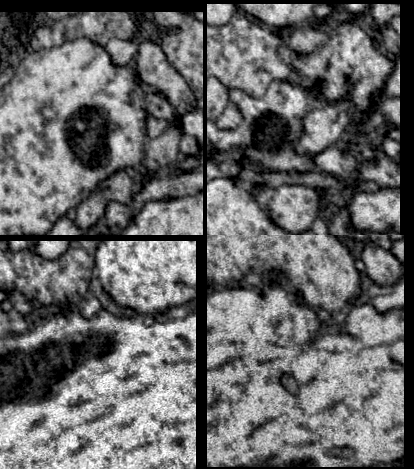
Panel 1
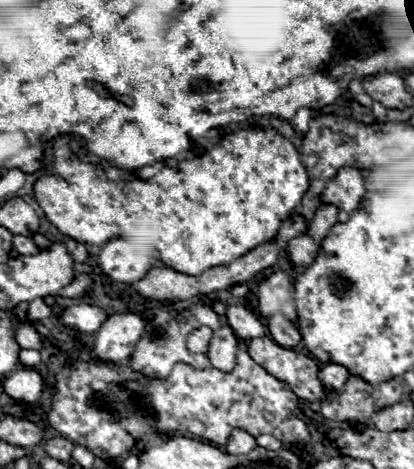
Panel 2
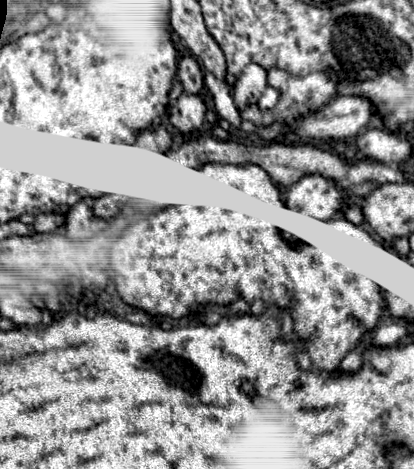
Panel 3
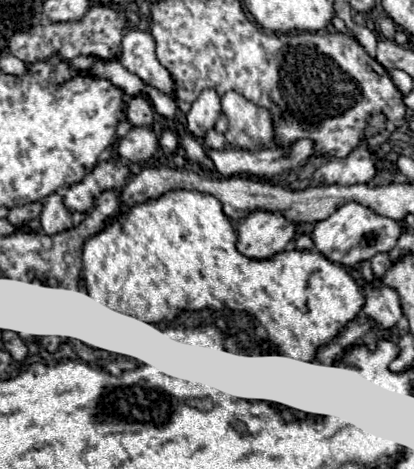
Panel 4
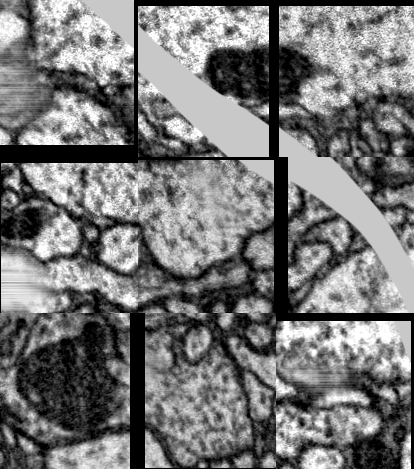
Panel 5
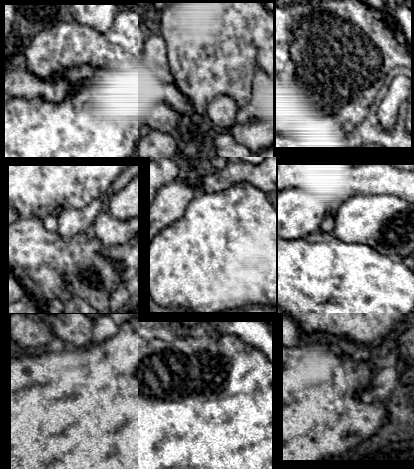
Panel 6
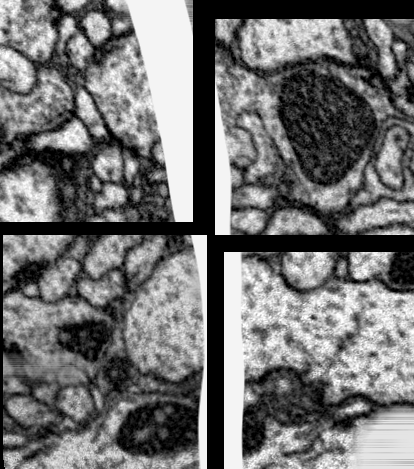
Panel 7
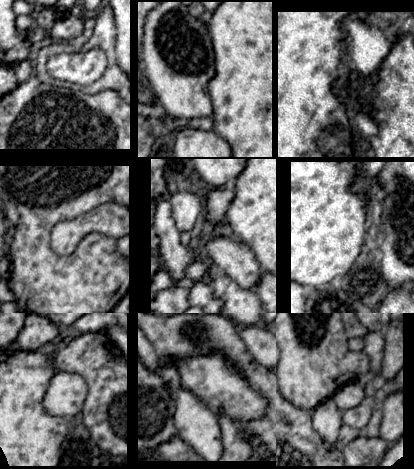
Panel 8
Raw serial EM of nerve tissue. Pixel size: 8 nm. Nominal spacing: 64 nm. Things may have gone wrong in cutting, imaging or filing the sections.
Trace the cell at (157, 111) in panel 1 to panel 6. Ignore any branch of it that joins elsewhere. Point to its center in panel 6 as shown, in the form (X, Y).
(162, 116)

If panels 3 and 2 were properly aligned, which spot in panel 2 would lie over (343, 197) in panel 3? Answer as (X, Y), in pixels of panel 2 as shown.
(101, 263)

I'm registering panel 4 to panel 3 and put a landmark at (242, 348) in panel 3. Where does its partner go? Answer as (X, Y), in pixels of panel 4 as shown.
(215, 339)

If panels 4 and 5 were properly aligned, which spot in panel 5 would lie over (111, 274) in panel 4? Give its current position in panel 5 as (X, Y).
(258, 195)

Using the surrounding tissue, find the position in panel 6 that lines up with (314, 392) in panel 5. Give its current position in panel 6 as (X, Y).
(99, 73)

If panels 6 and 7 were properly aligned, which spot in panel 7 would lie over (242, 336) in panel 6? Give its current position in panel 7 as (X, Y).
(275, 387)

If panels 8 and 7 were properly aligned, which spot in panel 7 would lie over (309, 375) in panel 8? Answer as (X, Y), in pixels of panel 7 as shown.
(31, 328)

